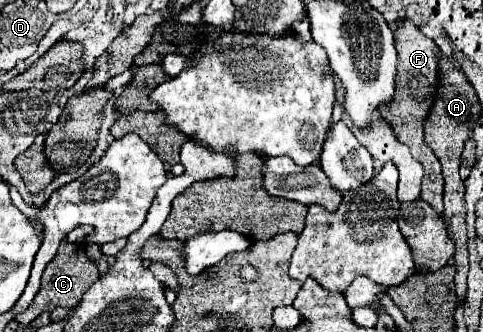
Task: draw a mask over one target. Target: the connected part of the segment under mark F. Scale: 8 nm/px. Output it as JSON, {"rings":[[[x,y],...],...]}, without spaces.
{"rings":[[[410,20],[400,22],[398,32],[394,34],[394,44],[398,50],[398,74],[396,74],[396,94],[390,106],[382,108],[384,120],[392,124],[392,130],[398,142],[406,144],[412,156],[424,166],[424,180],[422,180],[422,200],[426,200],[436,212],[442,214],[442,172],[440,162],[434,152],[424,142],[424,122],[432,110],[436,100],[436,86],[438,86],[438,70],[440,70],[440,48],[434,44],[432,38],[424,36]]]}

